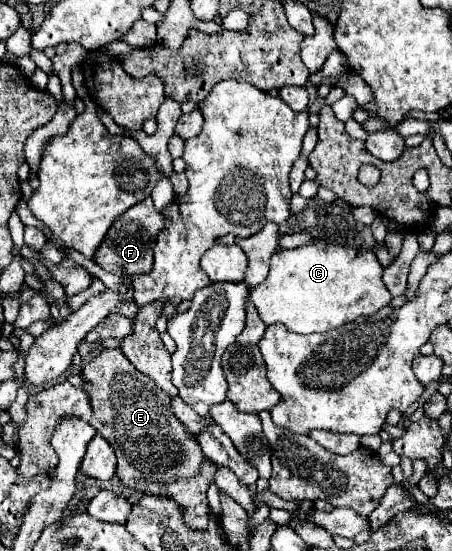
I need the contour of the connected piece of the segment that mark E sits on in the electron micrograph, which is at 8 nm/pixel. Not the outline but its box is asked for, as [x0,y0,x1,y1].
[83,350,215,528]

